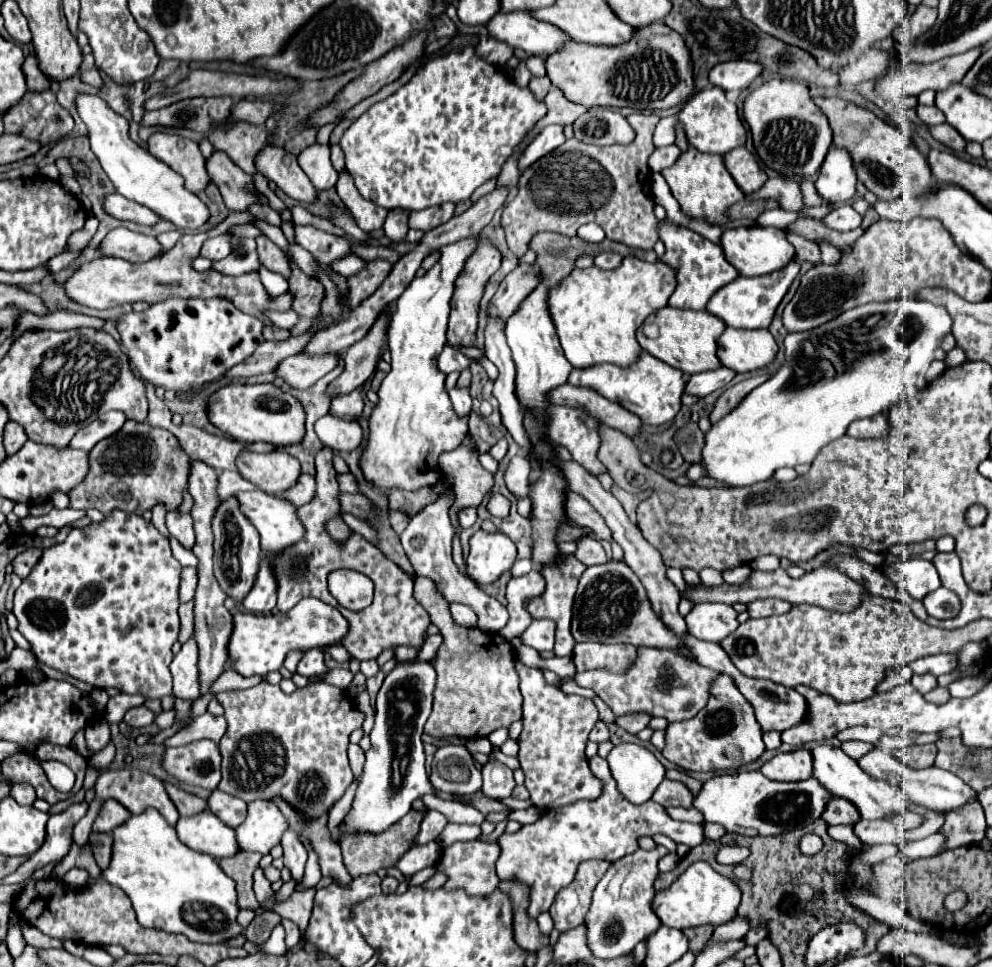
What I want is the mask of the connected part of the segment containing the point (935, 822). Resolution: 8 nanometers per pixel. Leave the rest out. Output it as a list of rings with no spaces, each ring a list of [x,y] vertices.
[[[914,807],[914,813],[920,813],[920,815],[924,815],[926,817],[926,821],[924,821],[924,825],[922,827],[918,827],[918,829],[912,829],[912,831],[906,831],[904,835],[906,837],[910,837],[910,839],[918,839],[918,837],[928,837],[928,835],[934,835],[934,833],[938,833],[938,829],[942,827],[942,823],[944,823],[944,815],[940,815],[940,813],[932,813],[932,811],[926,811],[926,807]]]

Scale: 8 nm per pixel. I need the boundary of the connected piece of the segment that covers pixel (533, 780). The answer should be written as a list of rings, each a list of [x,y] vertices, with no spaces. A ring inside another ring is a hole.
[[[516,661],[520,675],[522,705],[522,733],[518,737],[518,761],[526,775],[526,787],[530,799],[542,811],[556,809],[578,799],[596,799],[602,793],[602,783],[590,773],[584,747],[588,733],[598,721],[598,711],[592,699],[578,695],[566,695],[560,687],[552,687],[544,681],[544,675]]]

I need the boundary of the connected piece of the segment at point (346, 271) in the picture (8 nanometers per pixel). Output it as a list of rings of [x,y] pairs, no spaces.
[[[348,255],[348,257],[344,257],[344,259],[334,261],[332,271],[334,271],[334,273],[338,273],[338,275],[348,277],[348,275],[358,273],[358,271],[360,271],[364,265],[366,265],[366,261],[362,261],[360,257],[356,257],[356,255]]]

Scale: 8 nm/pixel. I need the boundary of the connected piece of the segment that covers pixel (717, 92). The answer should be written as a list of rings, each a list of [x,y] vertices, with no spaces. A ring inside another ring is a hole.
[[[710,85],[698,93],[694,93],[678,113],[680,123],[684,125],[688,143],[702,153],[718,153],[726,155],[730,149],[742,147],[746,141],[746,129],[738,117],[738,107],[724,97],[724,91]]]

